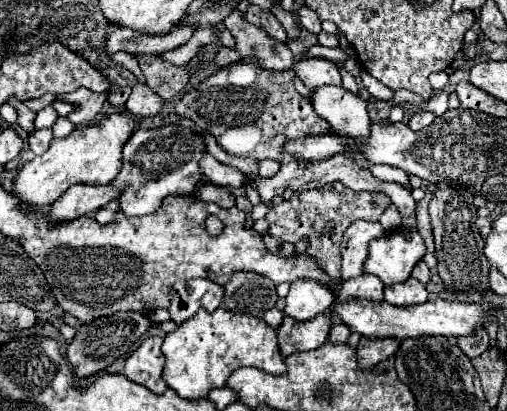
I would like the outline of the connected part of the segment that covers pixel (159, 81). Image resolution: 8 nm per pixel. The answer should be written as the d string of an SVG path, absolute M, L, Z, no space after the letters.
M144 55L144 77L146 85L162 99L172 99L190 81L186 67L170 65L168 61L160 59L160 55Z

